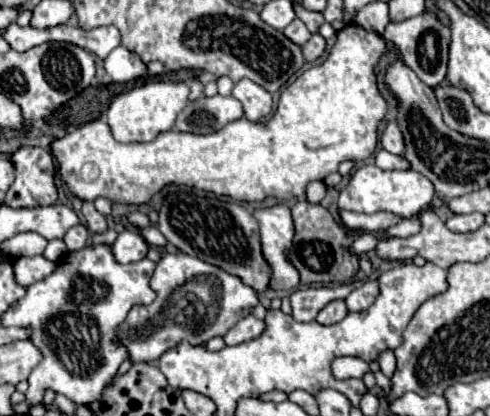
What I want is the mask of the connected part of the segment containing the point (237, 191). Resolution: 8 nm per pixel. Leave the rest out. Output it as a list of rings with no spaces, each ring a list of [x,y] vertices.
[[[352,23],[352,25],[346,25],[344,29],[340,29],[336,33],[336,43],[334,47],[330,49],[330,55],[326,57],[324,63],[320,65],[314,65],[310,69],[306,69],[292,85],[288,85],[278,101],[278,109],[274,113],[274,117],[270,117],[268,121],[264,123],[252,123],[248,119],[238,119],[238,121],[232,121],[228,123],[226,127],[222,127],[220,131],[216,133],[210,133],[210,135],[188,135],[188,133],[182,133],[182,131],[166,131],[166,133],[160,133],[154,141],[150,143],[118,143],[114,137],[112,137],[112,131],[110,127],[96,119],[92,123],[86,123],[82,127],[76,127],[74,131],[66,133],[62,139],[56,139],[52,143],[52,151],[60,163],[60,177],[62,181],[66,181],[66,185],[70,187],[70,191],[80,197],[82,201],[94,201],[98,197],[106,197],[110,201],[118,201],[118,203],[146,203],[152,199],[154,193],[158,193],[166,183],[176,183],[176,185],[186,185],[186,187],[196,187],[196,189],[202,189],[202,191],[210,191],[210,193],[216,193],[216,195],[226,195],[226,197],[232,197],[236,201],[248,201],[248,203],[256,203],[256,201],[264,201],[264,197],[278,197],[280,201],[290,201],[290,199],[296,199],[302,195],[302,185],[304,185],[304,191],[306,191],[306,185],[312,183],[312,181],[318,181],[318,179],[324,179],[328,173],[336,173],[338,171],[338,165],[342,161],[364,161],[368,159],[374,151],[376,151],[376,145],[378,145],[378,125],[380,121],[386,117],[386,111],[388,111],[388,105],[378,89],[378,81],[376,81],[376,65],[380,61],[380,57],[388,51],[386,47],[386,41],[374,33],[374,31],[366,31],[362,29],[360,25]]]

